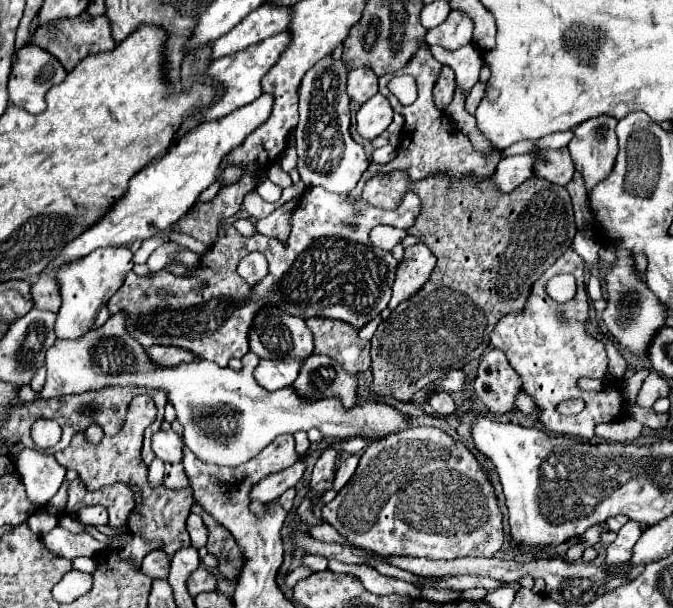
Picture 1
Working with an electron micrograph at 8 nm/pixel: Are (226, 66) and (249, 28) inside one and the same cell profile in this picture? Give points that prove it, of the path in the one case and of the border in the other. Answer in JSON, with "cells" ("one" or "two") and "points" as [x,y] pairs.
{"cells":"two","points":[[214,60],[244,51],[273,35],[286,31]]}

